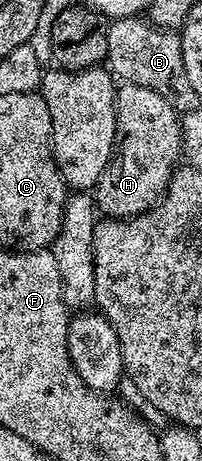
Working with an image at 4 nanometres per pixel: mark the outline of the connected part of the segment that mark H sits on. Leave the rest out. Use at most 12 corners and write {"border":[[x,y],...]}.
{"border":[[121,83],[116,146],[94,189],[108,218],[141,216],[183,146],[162,94]]}

